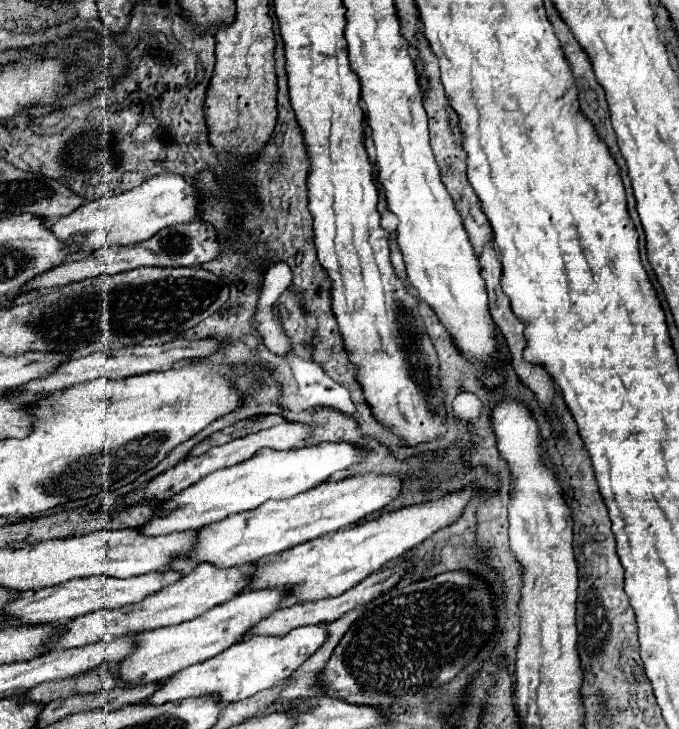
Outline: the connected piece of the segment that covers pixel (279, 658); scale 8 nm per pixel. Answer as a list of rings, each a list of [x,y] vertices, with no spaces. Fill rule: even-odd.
[[[301,626],[291,630],[287,636],[271,638],[271,636],[259,636],[259,638],[247,638],[239,644],[233,644],[219,656],[207,658],[199,664],[187,666],[181,672],[175,672],[167,680],[161,682],[161,686],[155,690],[153,696],[145,698],[143,704],[167,704],[177,702],[183,698],[197,698],[197,696],[219,696],[219,702],[239,702],[245,700],[261,690],[267,690],[271,686],[283,684],[315,650],[319,650],[319,644],[327,640],[327,626]]]

